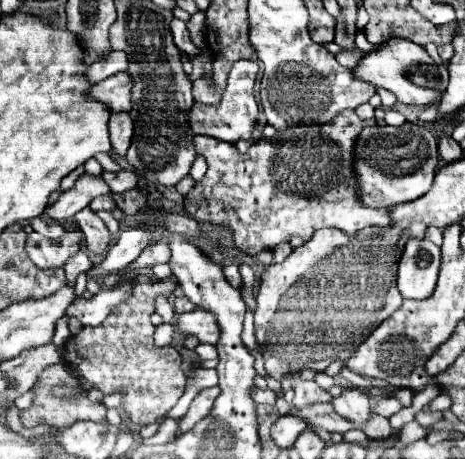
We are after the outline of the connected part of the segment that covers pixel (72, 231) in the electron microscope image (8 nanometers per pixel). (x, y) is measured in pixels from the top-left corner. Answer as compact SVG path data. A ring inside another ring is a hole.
M67 228L63 240L49 240L37 232L27 236L27 254L39 268L63 268L65 262L79 252L81 232L77 228Z

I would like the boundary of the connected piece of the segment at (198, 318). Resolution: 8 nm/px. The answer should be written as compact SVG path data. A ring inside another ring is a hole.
M205 310L181 314L181 318L177 318L177 330L181 336L197 336L199 342L205 344L215 344L219 340L219 326L215 322L215 316Z

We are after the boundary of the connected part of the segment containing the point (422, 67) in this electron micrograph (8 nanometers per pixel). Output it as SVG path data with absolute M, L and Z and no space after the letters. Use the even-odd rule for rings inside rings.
M395 36L387 38L381 48L363 54L353 68L353 74L375 88L391 90L403 104L431 104L439 100L441 92L447 88L447 68L435 64L423 46Z

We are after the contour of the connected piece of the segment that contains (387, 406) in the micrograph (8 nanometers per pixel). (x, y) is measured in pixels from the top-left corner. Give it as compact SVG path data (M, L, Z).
M385 398L385 400L381 400L379 406L377 406L377 414L389 418L391 414L395 414L395 412L401 410L401 408L403 408L403 404L401 404L399 400L395 400L395 398Z

